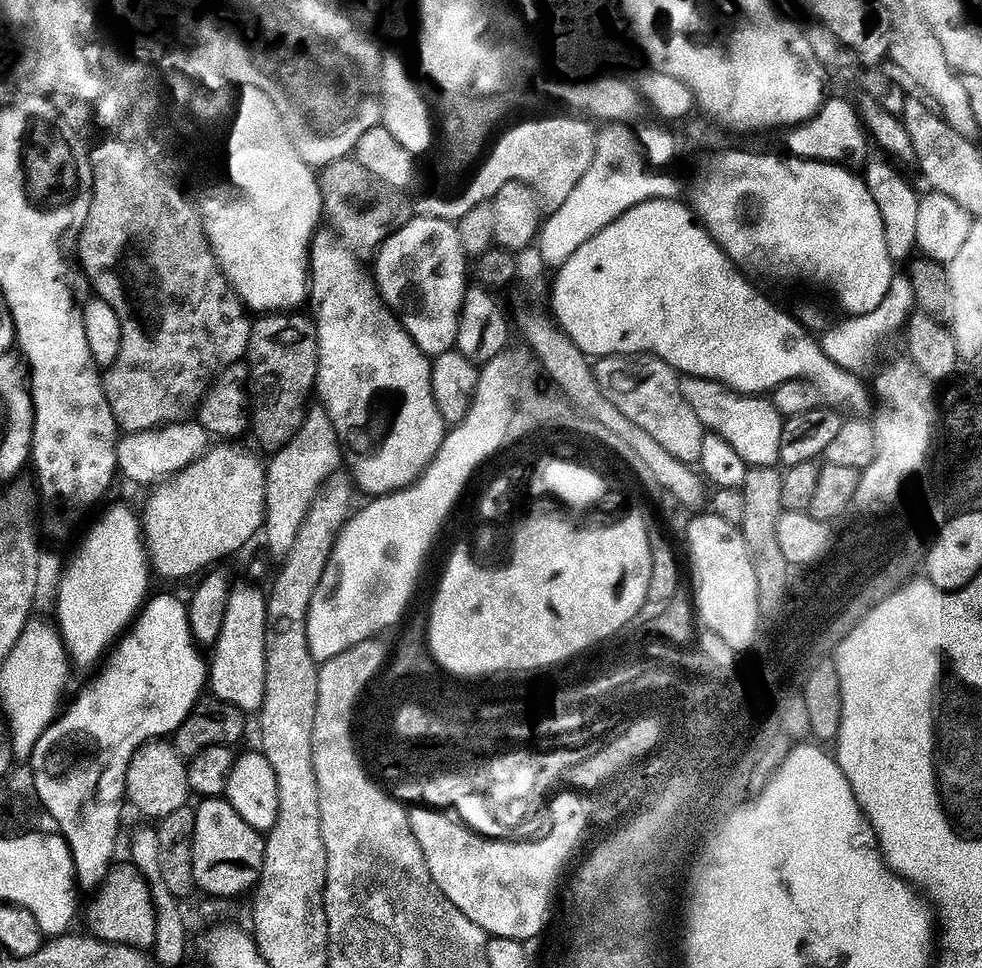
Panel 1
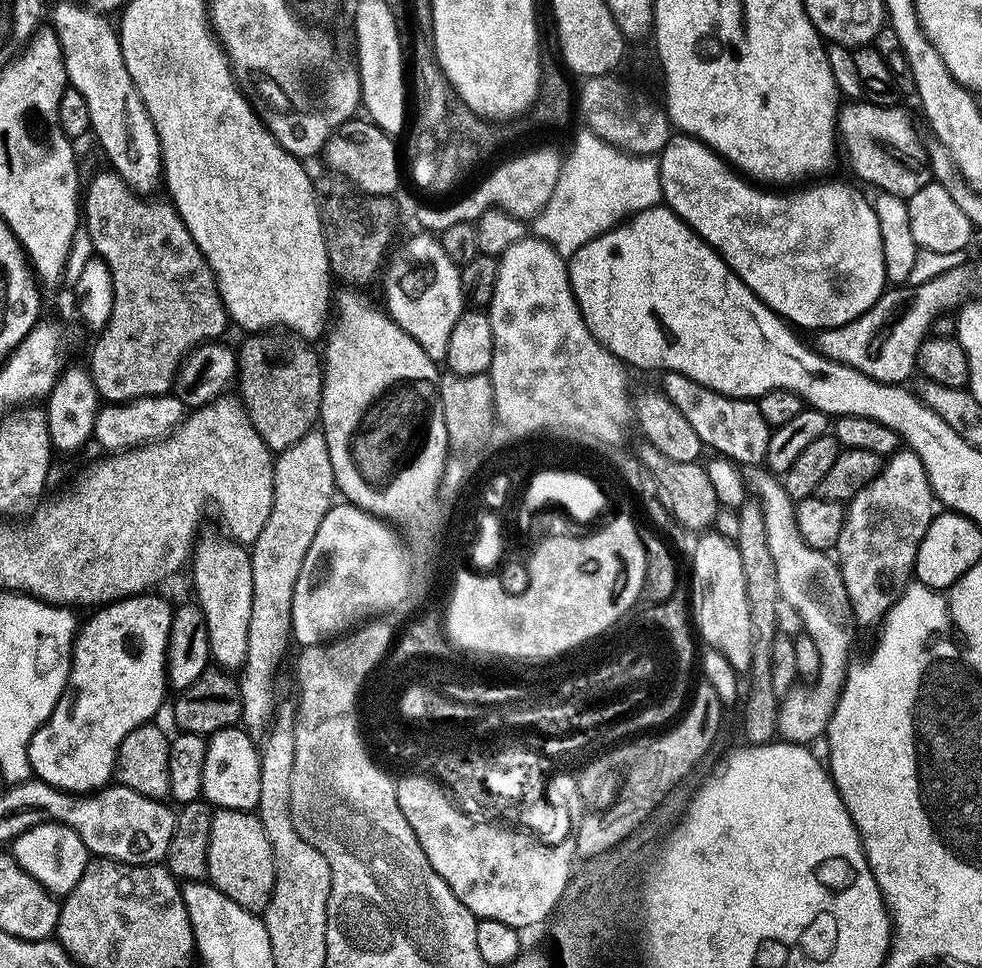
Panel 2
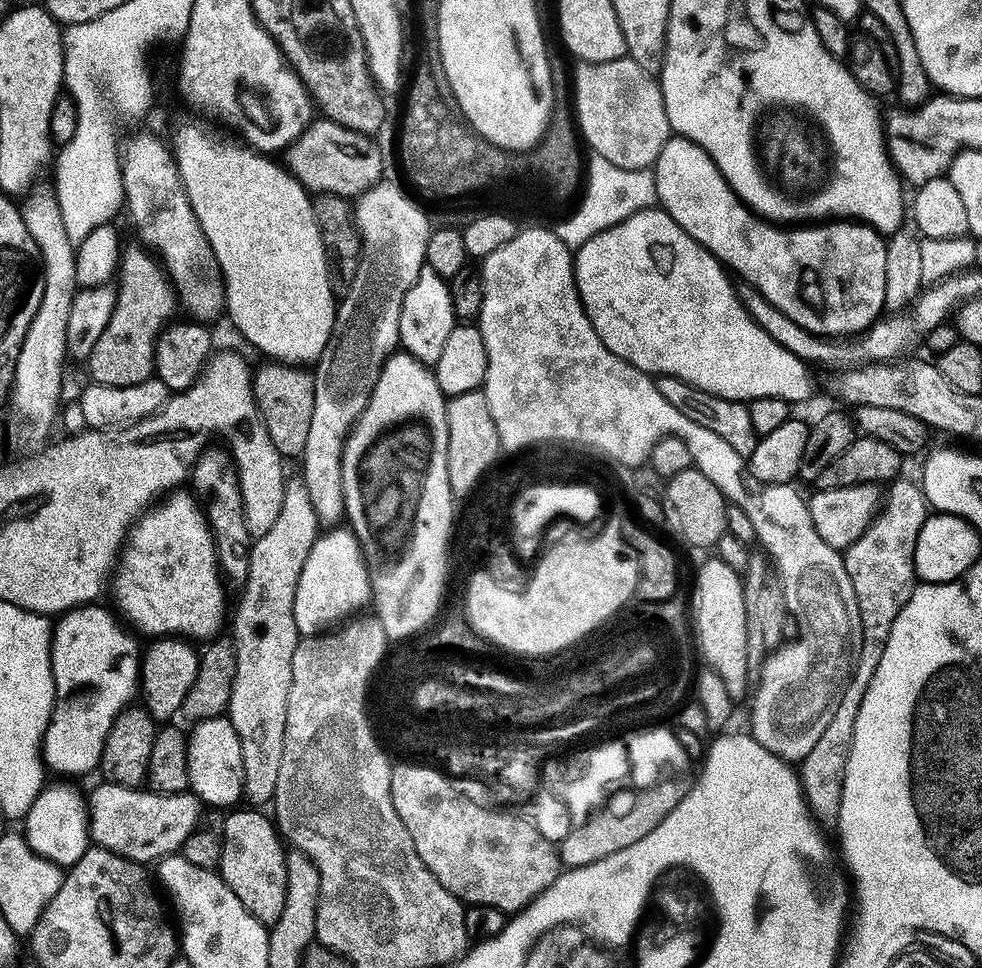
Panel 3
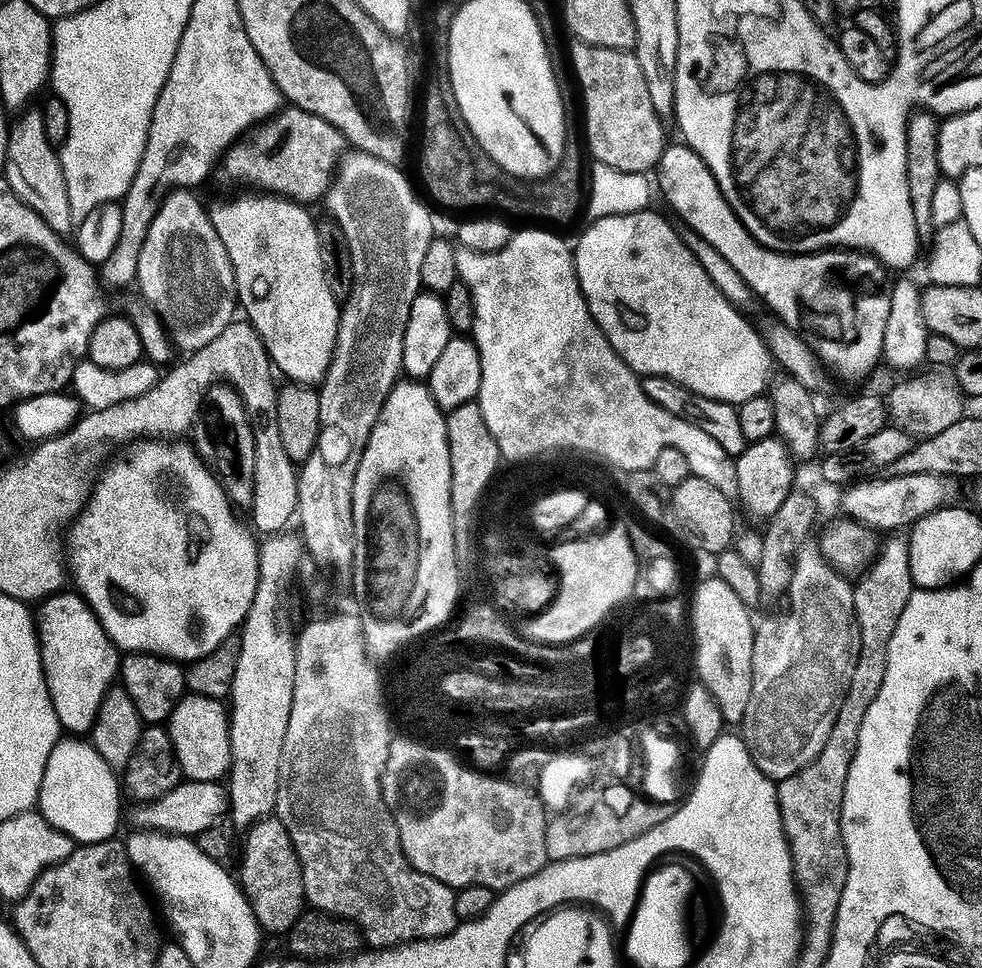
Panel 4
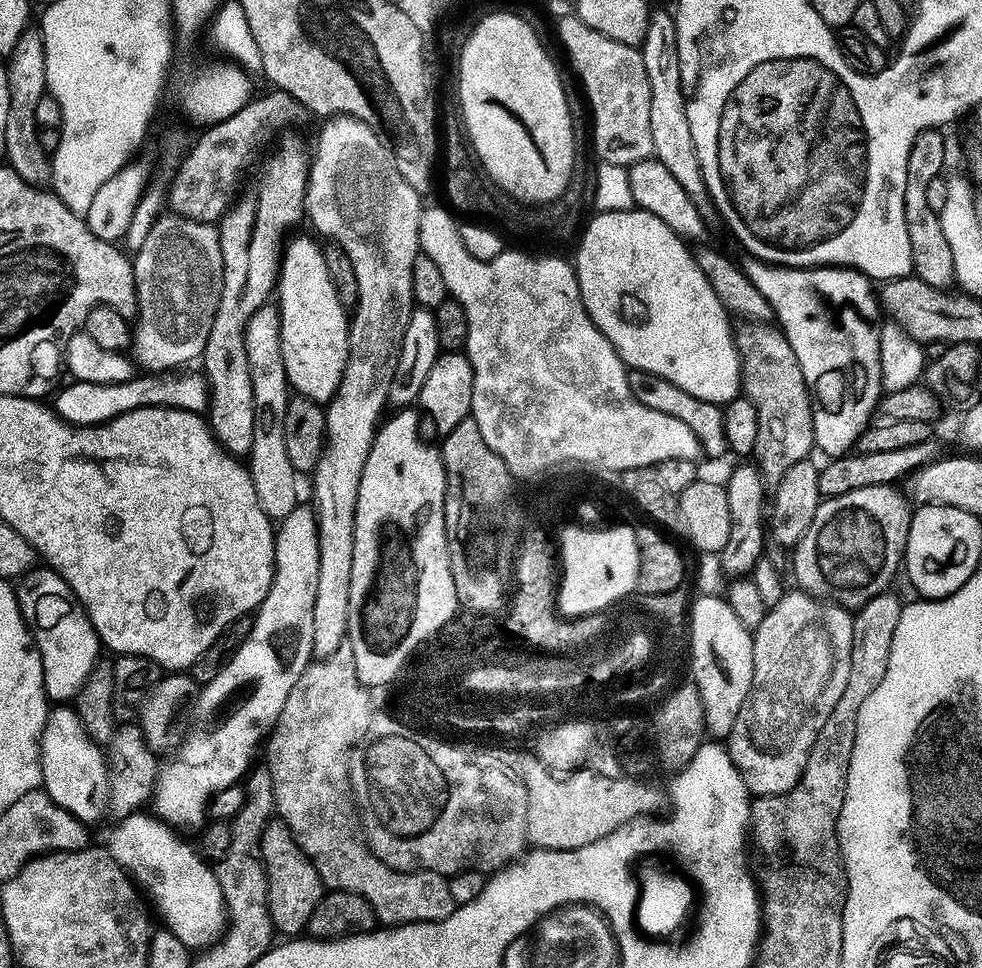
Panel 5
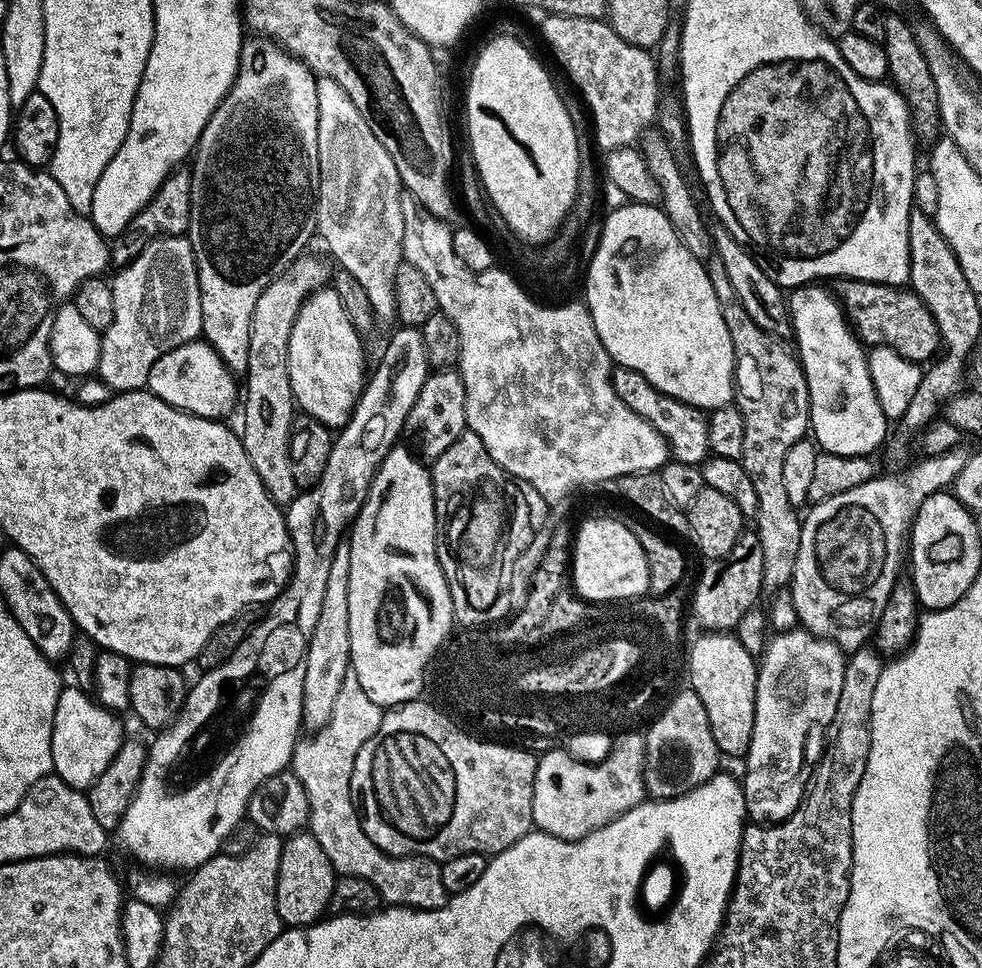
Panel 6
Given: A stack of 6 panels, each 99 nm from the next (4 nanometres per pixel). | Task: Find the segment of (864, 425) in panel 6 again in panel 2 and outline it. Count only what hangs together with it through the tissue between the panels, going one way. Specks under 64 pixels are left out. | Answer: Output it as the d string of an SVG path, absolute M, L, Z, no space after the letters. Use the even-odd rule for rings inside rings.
M672 134L658 155L658 163L660 166L660 194L663 203L671 208L676 215L681 216L732 267L734 274L738 274L738 278L743 284L767 308L783 316L789 324L797 329L814 328L813 330L821 330L850 323L874 307L880 296L886 291L888 275L882 254L882 234L878 230L878 218L875 210L872 209L872 200L869 197L864 197L858 189L851 188L850 185L843 184L840 180L824 178L819 182L809 183L807 186L793 187L791 190L769 190L767 187L757 186L751 179L745 178L723 156L719 156L717 152L712 151L708 145L703 144L696 137L687 134Z

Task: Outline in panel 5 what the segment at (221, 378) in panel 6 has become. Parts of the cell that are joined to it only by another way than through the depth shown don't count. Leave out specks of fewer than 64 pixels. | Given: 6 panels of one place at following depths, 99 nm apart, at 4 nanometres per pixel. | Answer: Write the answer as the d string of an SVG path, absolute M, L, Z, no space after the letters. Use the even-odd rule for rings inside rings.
M176 370L171 374L144 374L139 378L127 380L122 384L95 384L94 382L68 382L68 385L57 391L54 411L68 424L77 428L90 428L93 424L106 424L116 416L135 408L163 406L181 408L187 412L203 413L208 407L208 381L199 371Z

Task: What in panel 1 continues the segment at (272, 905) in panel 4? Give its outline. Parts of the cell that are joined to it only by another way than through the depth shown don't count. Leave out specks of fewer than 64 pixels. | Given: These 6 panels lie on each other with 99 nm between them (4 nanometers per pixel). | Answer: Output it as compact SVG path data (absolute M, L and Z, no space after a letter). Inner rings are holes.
M210 796L199 801L200 805L194 808L194 842L192 843L192 861L194 862L194 878L196 879L196 887L202 893L212 898L233 898L232 896L240 896L244 891L255 889L257 887L260 871L264 865L264 836L254 830L254 826L250 826L250 822L246 822L246 818L242 818L242 814L238 814L238 810L234 810L234 806L230 806L230 802L220 796Z

